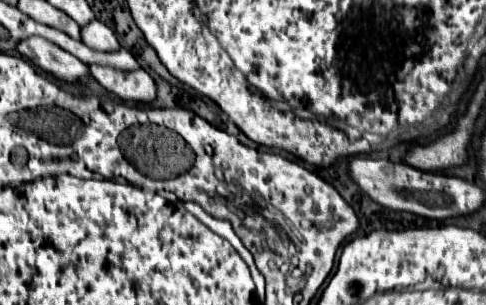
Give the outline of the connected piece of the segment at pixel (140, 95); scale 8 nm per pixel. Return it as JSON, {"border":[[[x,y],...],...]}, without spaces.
{"border":[[[91,63],[89,71],[107,91],[115,93],[123,101],[151,103],[157,97],[155,81],[143,69],[141,71],[119,71],[115,67],[103,67],[103,65]]]}

